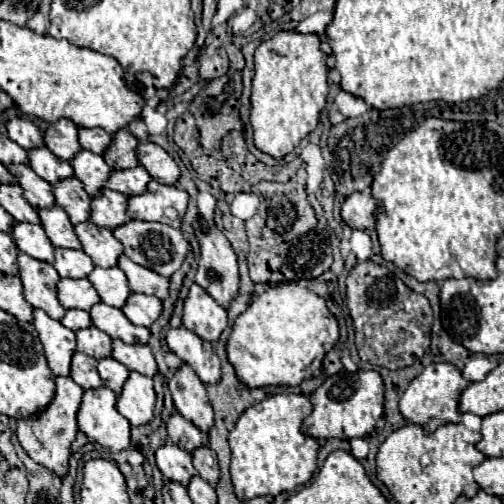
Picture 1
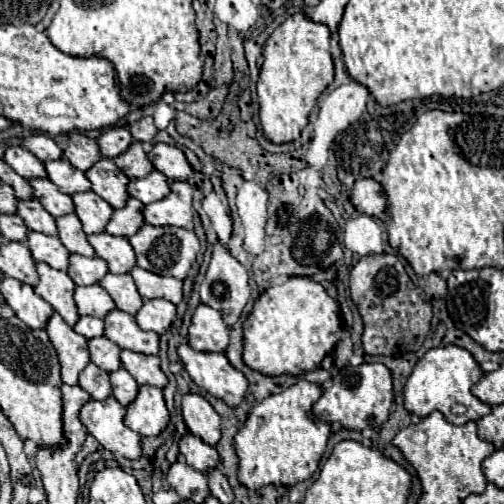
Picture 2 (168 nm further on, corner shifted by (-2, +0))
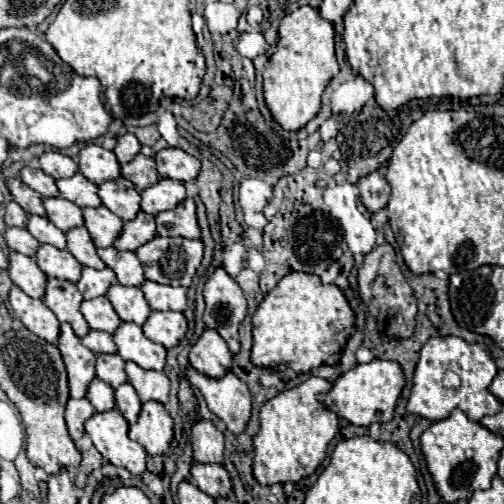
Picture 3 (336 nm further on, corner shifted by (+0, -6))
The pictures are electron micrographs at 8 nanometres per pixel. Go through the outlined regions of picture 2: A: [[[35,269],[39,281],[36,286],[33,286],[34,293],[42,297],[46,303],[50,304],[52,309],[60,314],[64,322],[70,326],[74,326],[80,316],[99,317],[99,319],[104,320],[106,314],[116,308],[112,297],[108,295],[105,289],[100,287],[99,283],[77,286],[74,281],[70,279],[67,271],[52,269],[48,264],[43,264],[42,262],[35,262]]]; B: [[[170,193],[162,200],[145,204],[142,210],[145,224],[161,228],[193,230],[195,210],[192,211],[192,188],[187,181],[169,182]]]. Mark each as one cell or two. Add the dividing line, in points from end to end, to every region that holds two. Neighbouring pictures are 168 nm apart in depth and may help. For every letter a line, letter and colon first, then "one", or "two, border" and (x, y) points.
A: two, border (76, 285), (73, 288), (72, 297), (77, 312), (80, 315)
B: one

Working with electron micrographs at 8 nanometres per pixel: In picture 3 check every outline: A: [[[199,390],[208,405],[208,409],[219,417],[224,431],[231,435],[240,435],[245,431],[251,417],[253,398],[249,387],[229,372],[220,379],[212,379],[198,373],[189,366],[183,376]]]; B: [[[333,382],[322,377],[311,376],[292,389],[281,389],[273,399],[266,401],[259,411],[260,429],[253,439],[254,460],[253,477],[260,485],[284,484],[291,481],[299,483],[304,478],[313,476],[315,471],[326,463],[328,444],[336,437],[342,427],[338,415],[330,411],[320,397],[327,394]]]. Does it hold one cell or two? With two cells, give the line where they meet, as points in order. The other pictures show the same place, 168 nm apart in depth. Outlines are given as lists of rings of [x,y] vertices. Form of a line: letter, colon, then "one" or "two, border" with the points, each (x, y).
A: one
B: one

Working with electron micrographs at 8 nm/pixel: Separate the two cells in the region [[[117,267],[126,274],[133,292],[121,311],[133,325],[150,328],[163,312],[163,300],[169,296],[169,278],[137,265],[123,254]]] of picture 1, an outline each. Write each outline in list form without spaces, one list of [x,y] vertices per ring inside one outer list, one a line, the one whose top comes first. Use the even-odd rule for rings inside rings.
[[[123,254],[119,258],[117,267],[126,274],[132,292],[167,300],[169,278],[161,277],[158,273],[145,269],[142,265],[137,265]]]
[[[133,292],[121,311],[133,325],[150,328],[163,312],[163,300]]]

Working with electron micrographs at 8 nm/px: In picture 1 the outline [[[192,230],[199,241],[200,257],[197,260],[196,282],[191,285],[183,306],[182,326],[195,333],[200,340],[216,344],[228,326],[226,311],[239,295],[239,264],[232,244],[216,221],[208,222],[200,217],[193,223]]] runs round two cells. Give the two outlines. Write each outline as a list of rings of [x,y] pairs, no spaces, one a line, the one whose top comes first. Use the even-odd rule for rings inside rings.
[[[200,217],[193,223],[192,230],[200,245],[195,283],[200,285],[212,297],[212,300],[216,301],[216,304],[228,309],[232,301],[239,295],[240,284],[239,264],[232,244],[220,231],[216,221],[208,222]]]
[[[196,283],[191,285],[183,308],[182,326],[195,333],[200,340],[216,344],[228,326],[227,309],[216,304],[216,301],[213,301],[212,297]]]

